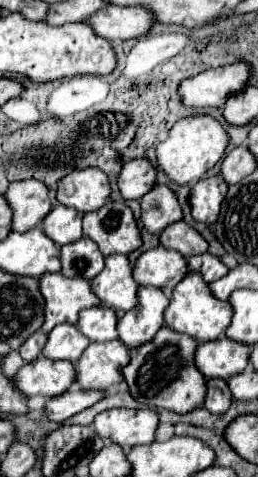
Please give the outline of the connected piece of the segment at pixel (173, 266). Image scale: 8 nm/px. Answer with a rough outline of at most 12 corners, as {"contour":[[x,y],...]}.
{"contour":[[166,247],[142,253],[134,265],[140,285],[174,289],[186,257]]}

